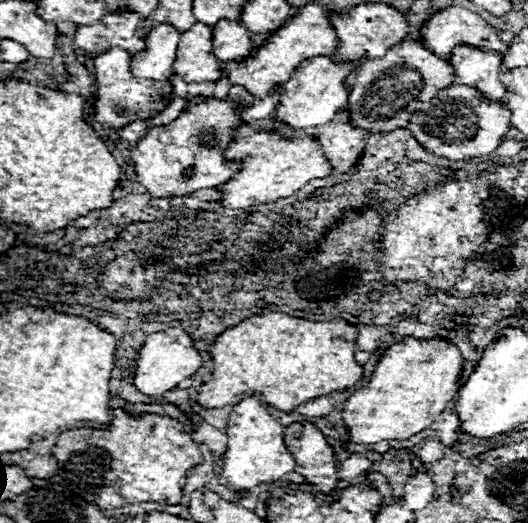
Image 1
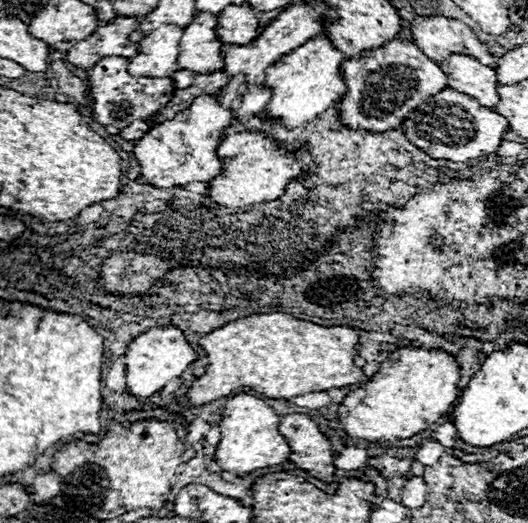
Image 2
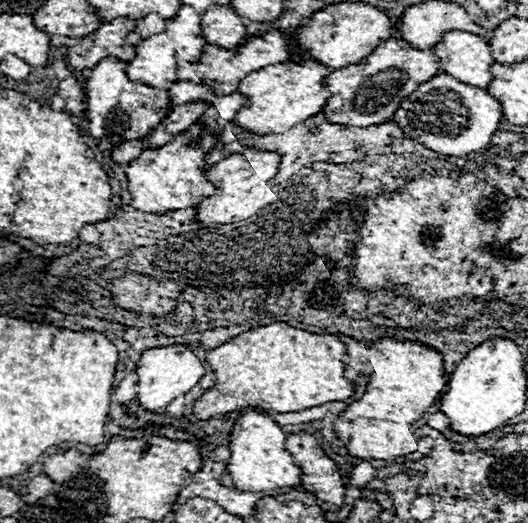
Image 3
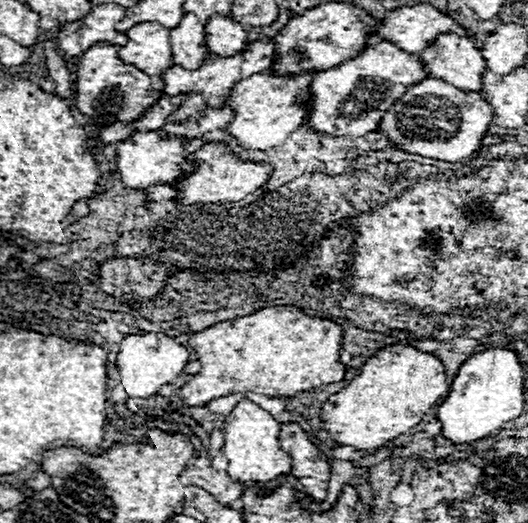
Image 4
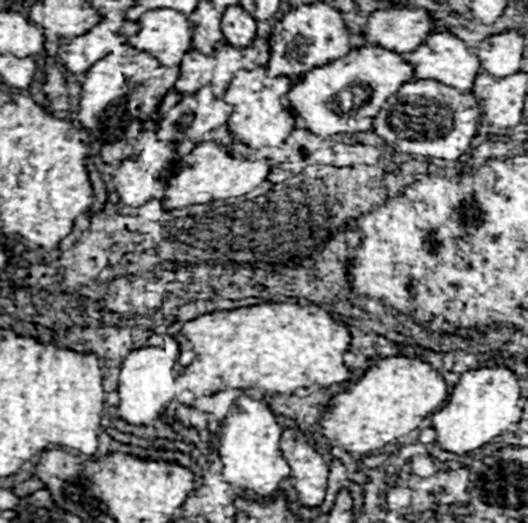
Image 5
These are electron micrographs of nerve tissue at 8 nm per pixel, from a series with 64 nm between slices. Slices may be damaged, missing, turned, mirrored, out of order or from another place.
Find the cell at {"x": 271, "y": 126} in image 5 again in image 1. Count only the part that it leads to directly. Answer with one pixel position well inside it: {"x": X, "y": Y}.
{"x": 317, "y": 92}

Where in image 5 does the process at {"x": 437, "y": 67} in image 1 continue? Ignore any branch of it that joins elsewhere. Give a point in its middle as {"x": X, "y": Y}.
{"x": 341, "y": 99}

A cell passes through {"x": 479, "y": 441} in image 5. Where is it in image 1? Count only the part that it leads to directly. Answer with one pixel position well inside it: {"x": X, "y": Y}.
{"x": 507, "y": 390}

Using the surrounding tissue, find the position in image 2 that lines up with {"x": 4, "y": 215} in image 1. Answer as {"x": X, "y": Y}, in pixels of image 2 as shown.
{"x": 16, "y": 205}

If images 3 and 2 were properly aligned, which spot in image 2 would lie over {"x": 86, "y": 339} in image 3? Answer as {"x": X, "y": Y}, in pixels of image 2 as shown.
{"x": 67, "y": 329}

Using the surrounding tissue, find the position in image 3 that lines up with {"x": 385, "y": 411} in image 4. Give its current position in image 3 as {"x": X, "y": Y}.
{"x": 396, "y": 429}

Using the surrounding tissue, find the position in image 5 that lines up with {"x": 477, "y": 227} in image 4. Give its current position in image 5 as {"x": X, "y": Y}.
{"x": 473, "y": 230}

